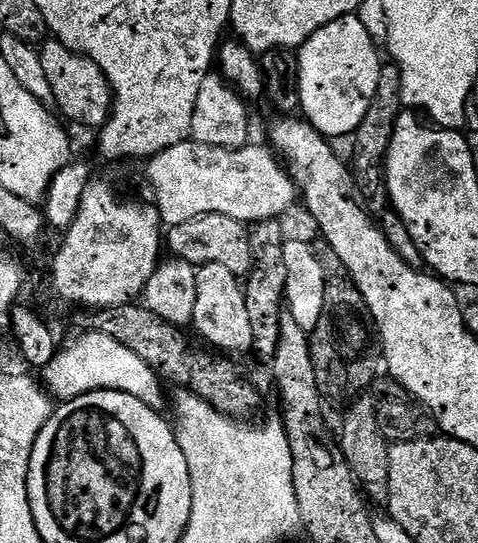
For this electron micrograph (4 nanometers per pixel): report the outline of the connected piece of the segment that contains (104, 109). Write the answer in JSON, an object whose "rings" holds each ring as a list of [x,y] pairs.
{"rings":[[[57,40],[43,41],[38,55],[40,64],[44,64],[44,72],[48,75],[57,111],[59,109],[63,114],[61,117],[67,123],[75,122],[78,126],[105,126],[114,109],[114,89],[101,68],[91,58]]]}

